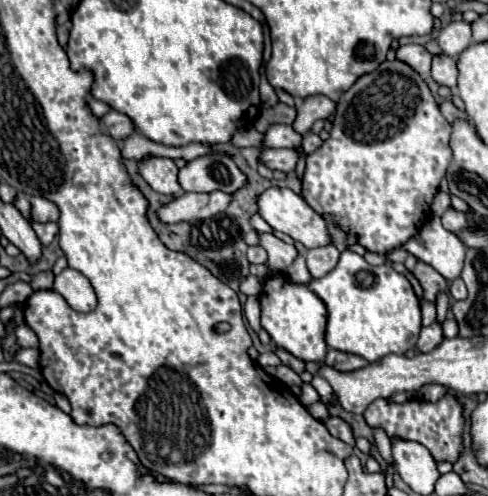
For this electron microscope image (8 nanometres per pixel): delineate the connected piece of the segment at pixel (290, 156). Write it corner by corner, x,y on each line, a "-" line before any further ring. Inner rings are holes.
261,149
259,151
259,161
267,165
269,169
279,169
279,171
291,171
295,169
297,163
297,153
293,149

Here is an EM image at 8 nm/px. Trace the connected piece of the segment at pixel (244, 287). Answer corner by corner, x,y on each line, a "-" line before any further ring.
247,277
241,285
239,285
239,291
245,293
245,295
259,295
259,289
261,289
261,281
257,277

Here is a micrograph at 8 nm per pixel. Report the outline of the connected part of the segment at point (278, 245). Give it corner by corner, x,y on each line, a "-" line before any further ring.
259,233
259,245
269,253
267,265
271,269
287,269
297,257
297,249
277,239
273,233

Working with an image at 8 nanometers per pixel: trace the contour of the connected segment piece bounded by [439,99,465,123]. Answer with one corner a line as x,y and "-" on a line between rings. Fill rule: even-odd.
445,99
441,105
439,105
439,109
441,109
441,113
445,115
445,119
449,121
449,123
453,123
455,121
455,117
463,117
465,113
463,111
459,111
449,99

